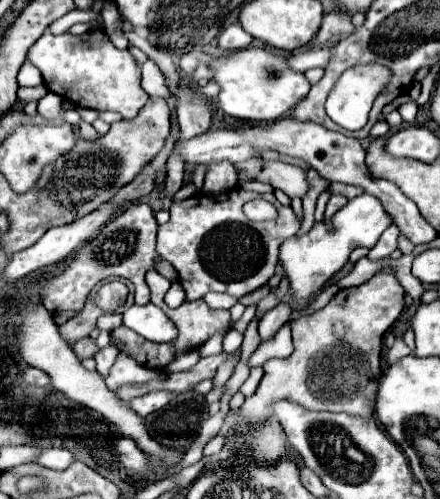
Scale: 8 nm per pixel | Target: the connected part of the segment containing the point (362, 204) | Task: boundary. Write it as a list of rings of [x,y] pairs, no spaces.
[[[361,194],[355,200],[349,200],[347,206],[333,216],[335,232],[329,232],[325,224],[319,222],[305,236],[287,238],[281,244],[279,262],[283,264],[283,270],[291,280],[293,304],[301,304],[301,302],[307,304],[323,288],[323,284],[345,266],[353,248],[357,246],[371,248],[379,240],[379,236],[385,232],[385,228],[389,228],[391,224],[393,224],[393,218],[389,218],[385,208],[381,206],[381,200],[373,198],[371,194]]]

